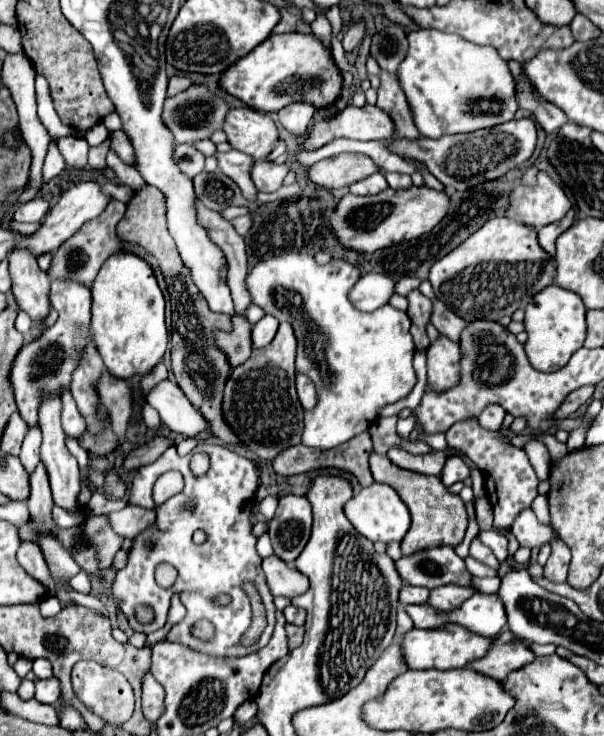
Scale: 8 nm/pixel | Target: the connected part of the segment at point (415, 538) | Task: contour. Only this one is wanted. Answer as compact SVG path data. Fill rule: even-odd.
M372 451L372 455L370 455L370 471L372 471L376 483L386 483L392 489L396 489L400 493L400 499L410 509L412 525L410 525L406 537L402 539L402 555L410 555L420 549L430 549L434 545L456 547L464 539L464 533L468 527L466 505L460 499L460 495L450 493L442 485L440 477L426 477L422 473L418 475L418 473L412 473L398 465L392 465L392 461L388 461L386 455L378 455L376 451Z

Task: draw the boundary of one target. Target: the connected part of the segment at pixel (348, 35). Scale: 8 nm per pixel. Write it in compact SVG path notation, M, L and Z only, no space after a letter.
M358 19L358 21L352 21L344 33L344 39L342 39L342 45L344 45L344 51L350 53L354 47L360 45L362 37L364 37L364 31L366 31L366 23L364 19Z

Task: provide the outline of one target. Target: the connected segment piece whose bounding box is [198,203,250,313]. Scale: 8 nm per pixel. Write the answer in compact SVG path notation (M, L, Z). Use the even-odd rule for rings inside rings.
M198 203L198 221L206 225L206 231L210 233L210 239L226 253L228 259L228 287L232 291L232 299L236 305L236 313L244 313L250 305L250 295L246 293L246 249L244 239L234 231L234 227L220 217L220 213L206 209L202 203Z

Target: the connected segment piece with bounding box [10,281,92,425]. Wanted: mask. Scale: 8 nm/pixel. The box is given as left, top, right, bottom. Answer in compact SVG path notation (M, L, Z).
M54 281L50 287L50 305L58 311L58 321L42 331L42 337L34 337L24 343L18 351L14 365L10 367L10 385L14 389L14 399L18 405L20 417L28 425L38 425L38 393L46 389L46 393L62 395L62 389L70 387L72 373L82 359L86 345L92 339L90 333L90 307L92 295L88 287L82 287L74 281Z

